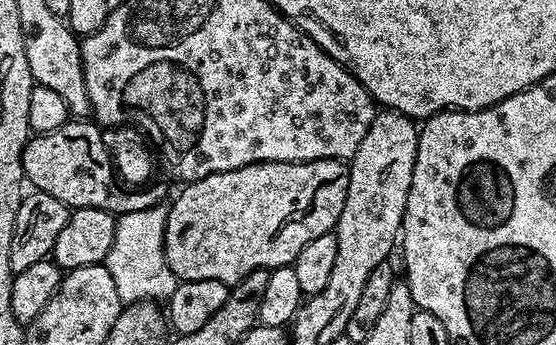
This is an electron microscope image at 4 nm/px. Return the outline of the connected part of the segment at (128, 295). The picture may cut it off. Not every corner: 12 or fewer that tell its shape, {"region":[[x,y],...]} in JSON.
{"region":[[169,204],[116,220],[104,264],[123,306],[165,302]]}

